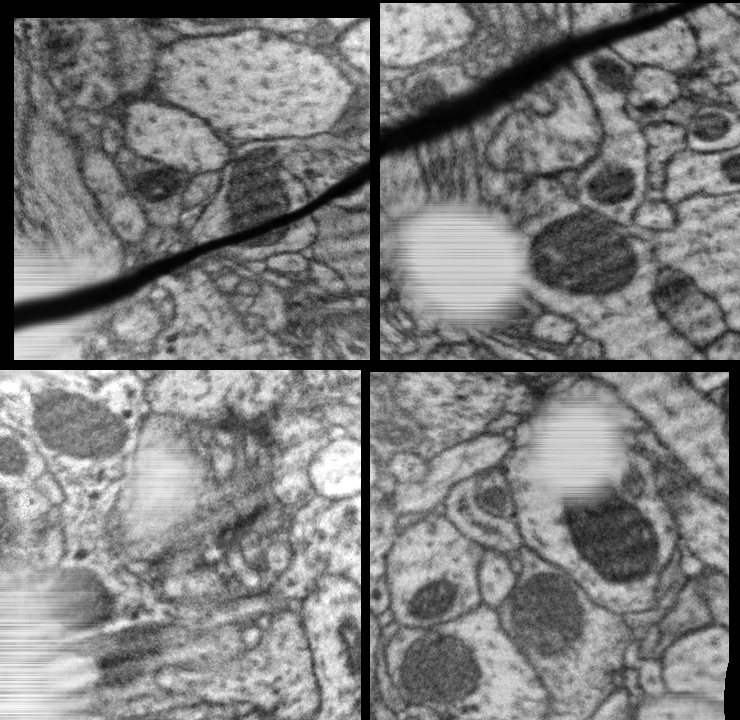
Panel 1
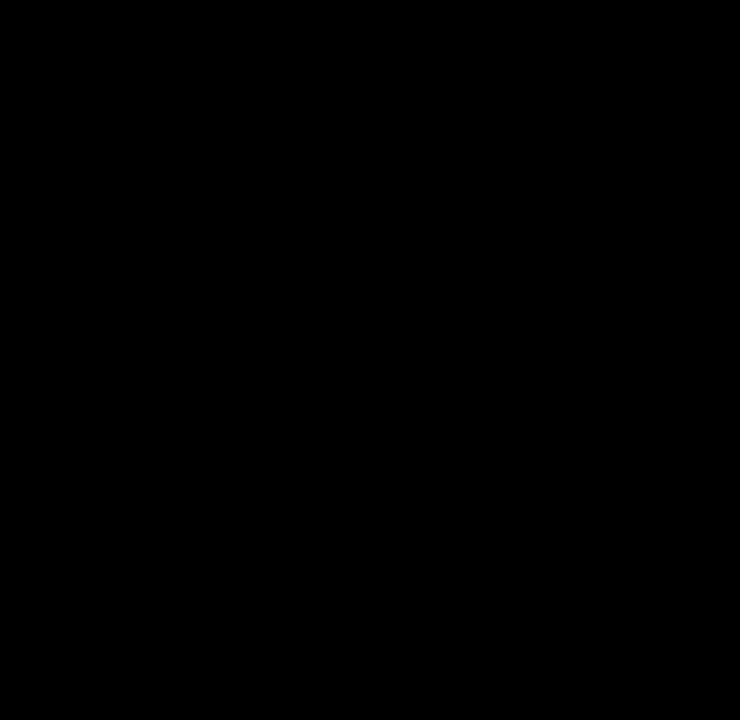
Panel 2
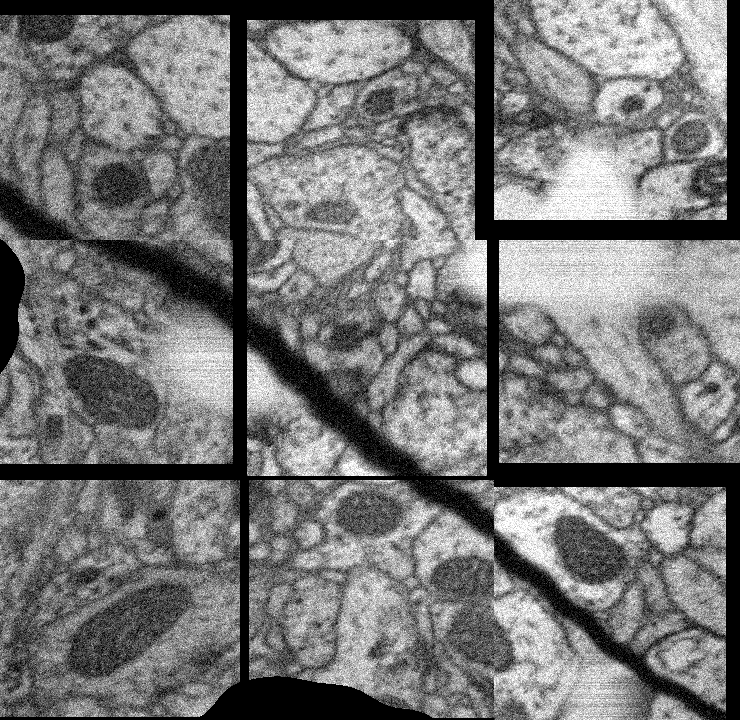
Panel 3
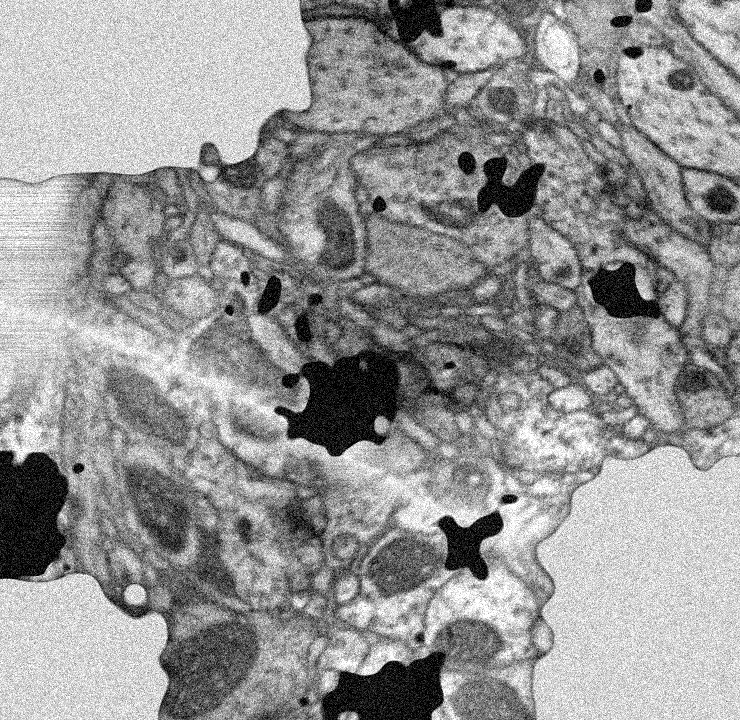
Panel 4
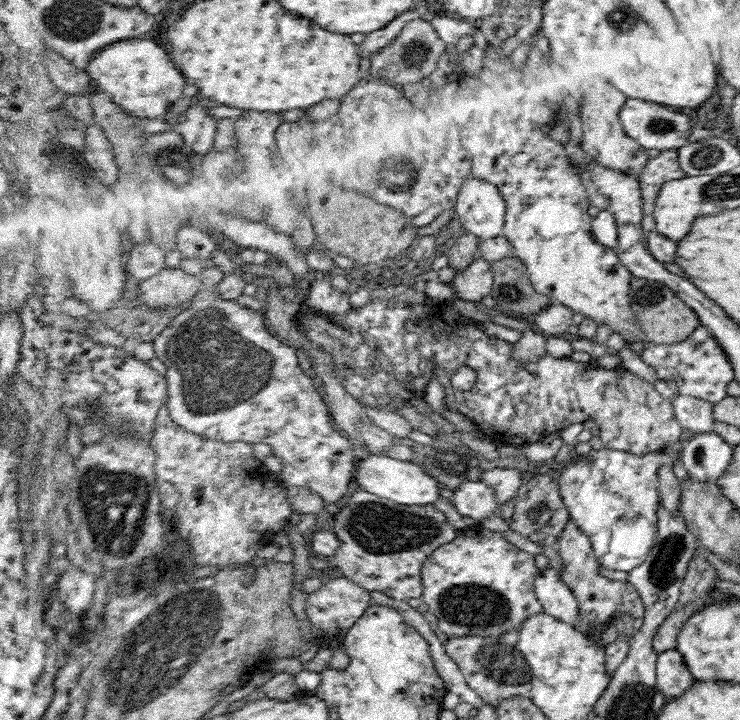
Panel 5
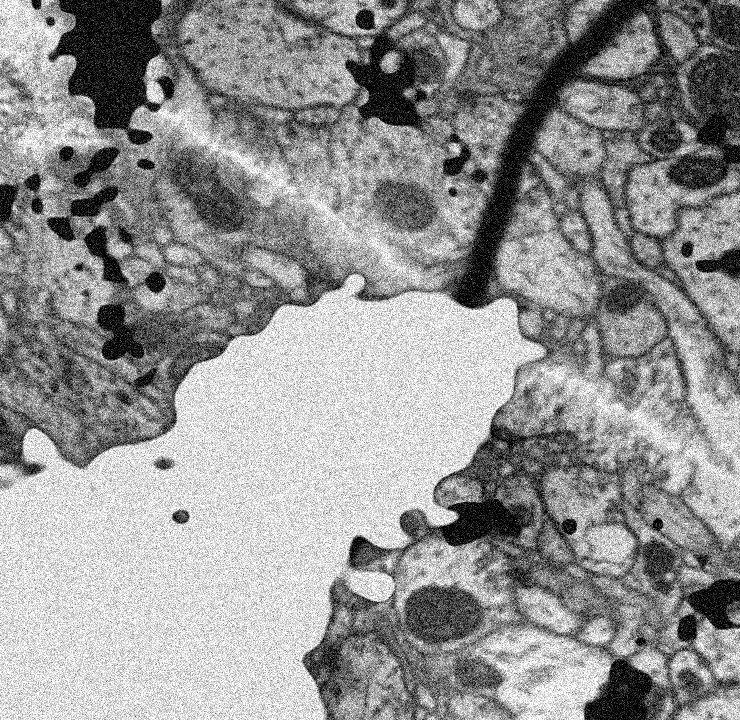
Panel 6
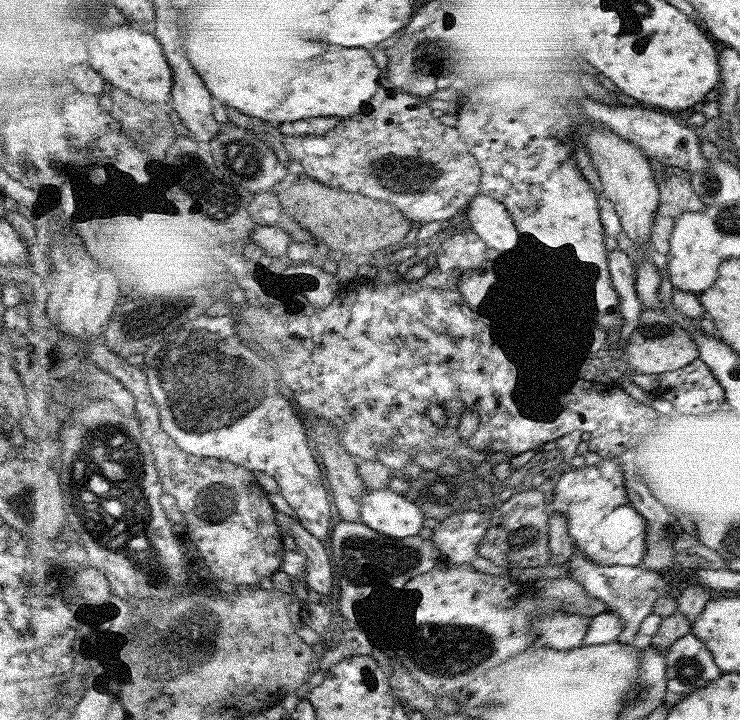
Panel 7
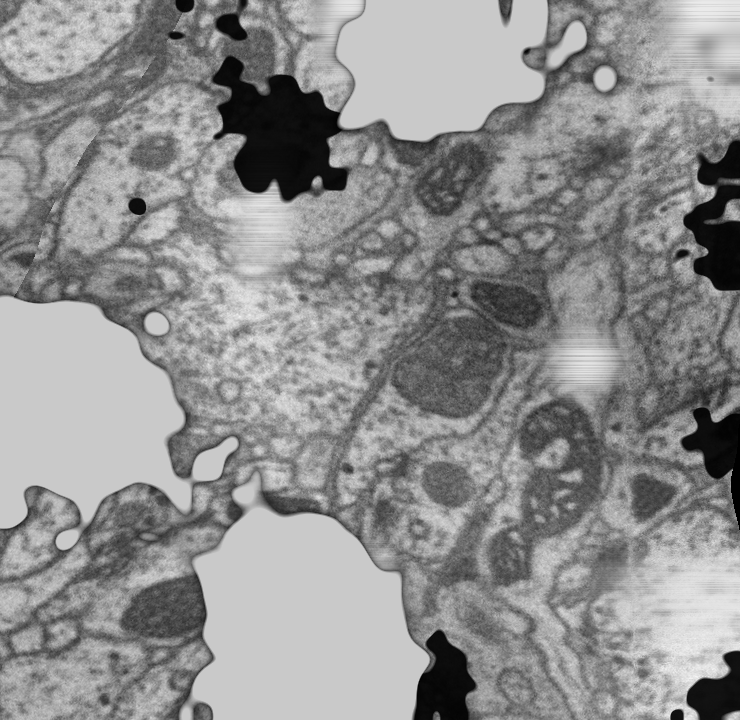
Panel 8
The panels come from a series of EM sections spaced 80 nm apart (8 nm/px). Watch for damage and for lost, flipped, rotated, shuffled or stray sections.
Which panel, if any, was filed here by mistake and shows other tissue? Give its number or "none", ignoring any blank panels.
none

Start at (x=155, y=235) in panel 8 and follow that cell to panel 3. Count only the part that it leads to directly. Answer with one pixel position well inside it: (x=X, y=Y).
(x=433, y=235)

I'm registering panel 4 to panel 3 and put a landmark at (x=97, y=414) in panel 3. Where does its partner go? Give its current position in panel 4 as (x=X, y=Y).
(x=122, y=421)

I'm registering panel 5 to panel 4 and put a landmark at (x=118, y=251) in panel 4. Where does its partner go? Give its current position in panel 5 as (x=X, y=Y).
(x=73, y=267)

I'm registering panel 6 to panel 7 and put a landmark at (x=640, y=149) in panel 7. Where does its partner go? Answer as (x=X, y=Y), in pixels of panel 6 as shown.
(x=587, y=120)

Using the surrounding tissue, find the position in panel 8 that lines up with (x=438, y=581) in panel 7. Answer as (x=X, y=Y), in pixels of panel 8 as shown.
(x=211, y=533)

